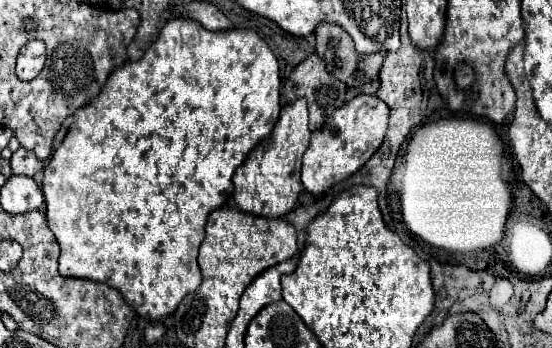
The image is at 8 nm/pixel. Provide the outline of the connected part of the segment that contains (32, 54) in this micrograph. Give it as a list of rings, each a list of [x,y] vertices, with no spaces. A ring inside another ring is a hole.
[[[29,41],[25,47],[21,47],[17,55],[17,77],[21,81],[31,81],[41,73],[45,65],[45,43],[43,41]]]

